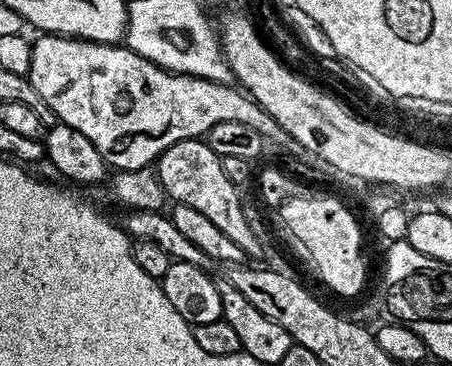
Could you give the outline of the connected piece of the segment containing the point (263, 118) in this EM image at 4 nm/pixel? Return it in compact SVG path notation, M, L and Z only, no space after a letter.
M42 33L37 38L34 37L32 44L31 68L27 75L29 83L35 88L35 92L39 92L39 96L43 96L43 100L51 108L51 112L55 112L57 121L66 122L68 126L75 128L75 132L83 132L83 136L87 136L87 140L91 140L91 144L95 144L95 148L99 148L99 152L104 156L106 163L114 171L143 170L152 167L160 155L165 150L171 148L173 144L178 144L180 141L187 141L189 139L200 139L202 136L208 135L209 130L215 128L215 124L223 124L223 120L235 120L235 124L248 124L250 128L255 128L255 132L259 132L262 138L266 140L272 140L274 138L277 142L286 141L287 135L281 129L279 123L252 96L236 85L226 84L224 82L212 82L206 78L196 78L194 74L175 74L172 70L164 70L162 66L156 66L151 60L139 56L124 44L87 42L83 38L68 38L62 34L47 33Z

